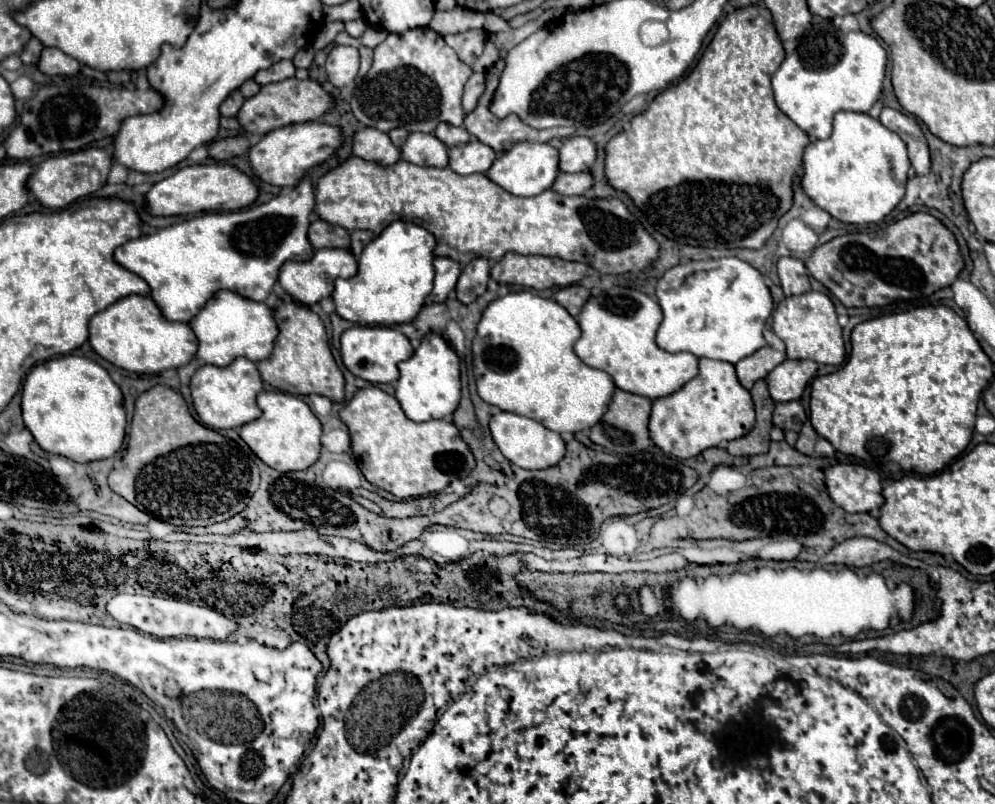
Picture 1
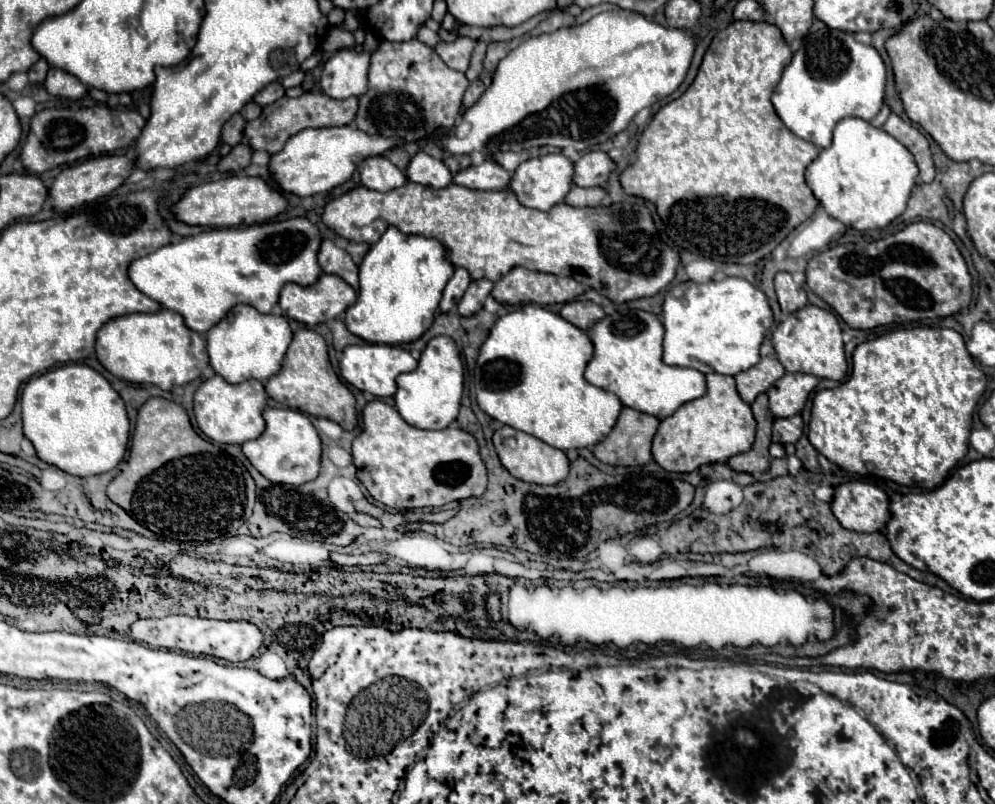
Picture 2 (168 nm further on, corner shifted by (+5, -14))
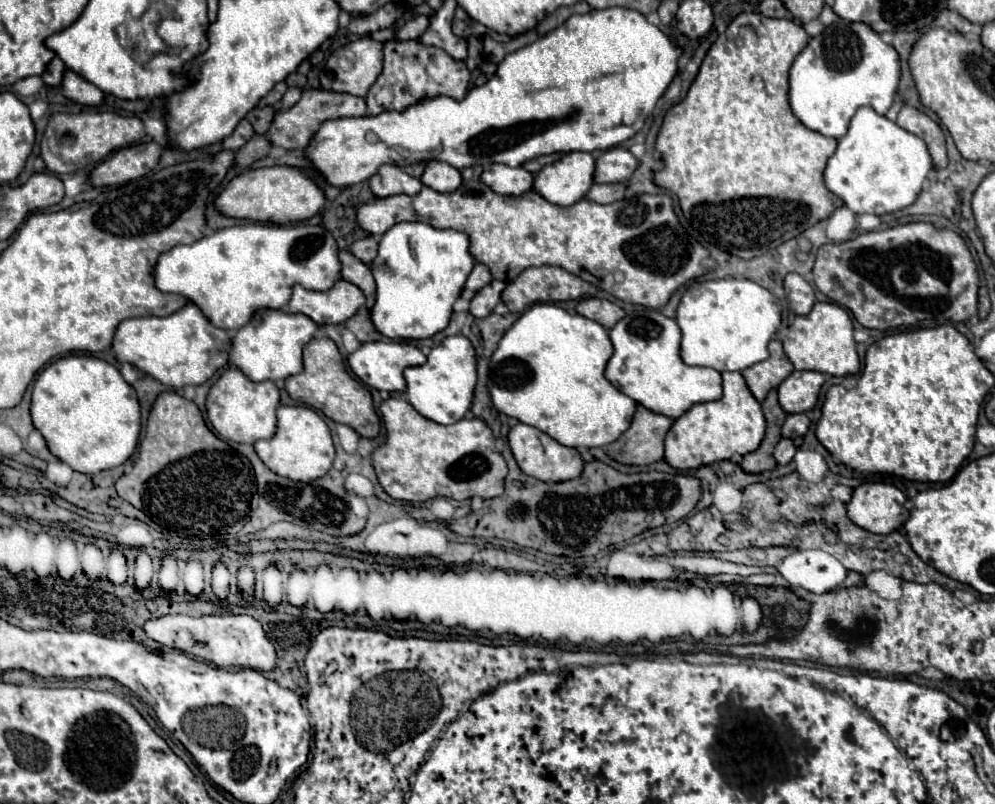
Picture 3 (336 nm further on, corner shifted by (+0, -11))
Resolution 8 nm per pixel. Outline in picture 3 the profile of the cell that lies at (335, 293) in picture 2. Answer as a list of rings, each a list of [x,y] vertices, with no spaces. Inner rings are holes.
[[[339,279],[327,291],[309,291],[301,285],[293,287],[293,301],[289,301],[291,313],[303,313],[317,325],[345,323],[365,303],[365,295],[353,283]]]

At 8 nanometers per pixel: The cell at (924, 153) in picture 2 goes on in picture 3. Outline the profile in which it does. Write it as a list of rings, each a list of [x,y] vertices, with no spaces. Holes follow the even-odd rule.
[[[903,107],[897,117],[897,125],[903,127],[905,131],[911,131],[913,135],[919,135],[929,149],[929,155],[933,159],[933,165],[937,169],[947,167],[947,153],[945,153],[945,137],[939,129],[939,125],[927,117],[925,113],[913,109],[913,107]]]

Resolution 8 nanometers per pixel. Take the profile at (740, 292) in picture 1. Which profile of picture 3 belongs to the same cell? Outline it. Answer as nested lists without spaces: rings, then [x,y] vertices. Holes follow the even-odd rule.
[[[727,277],[727,279],[715,279],[715,281],[713,279],[695,281],[683,293],[679,307],[677,307],[675,321],[681,329],[683,363],[711,367],[715,371],[743,371],[769,357],[767,343],[781,325],[781,305],[779,305],[779,299],[771,291],[767,291],[765,287],[761,287],[749,279]]]

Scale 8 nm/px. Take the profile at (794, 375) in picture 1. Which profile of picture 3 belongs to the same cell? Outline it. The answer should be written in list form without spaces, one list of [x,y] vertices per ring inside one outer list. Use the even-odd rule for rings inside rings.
[[[793,371],[779,385],[779,405],[785,413],[809,411],[819,397],[825,377],[819,371]]]

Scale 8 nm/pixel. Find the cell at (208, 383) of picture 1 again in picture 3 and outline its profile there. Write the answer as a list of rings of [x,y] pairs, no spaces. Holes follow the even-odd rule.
[[[237,367],[227,369],[217,383],[211,387],[205,409],[207,417],[221,439],[229,439],[235,443],[253,445],[259,439],[271,439],[277,429],[275,411],[279,407],[279,389],[273,381],[249,381]]]

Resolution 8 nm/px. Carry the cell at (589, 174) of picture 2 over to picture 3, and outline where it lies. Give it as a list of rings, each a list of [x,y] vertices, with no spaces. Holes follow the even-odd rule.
[[[611,147],[603,151],[595,161],[595,183],[617,183],[631,177],[637,167],[637,159],[623,147]]]

